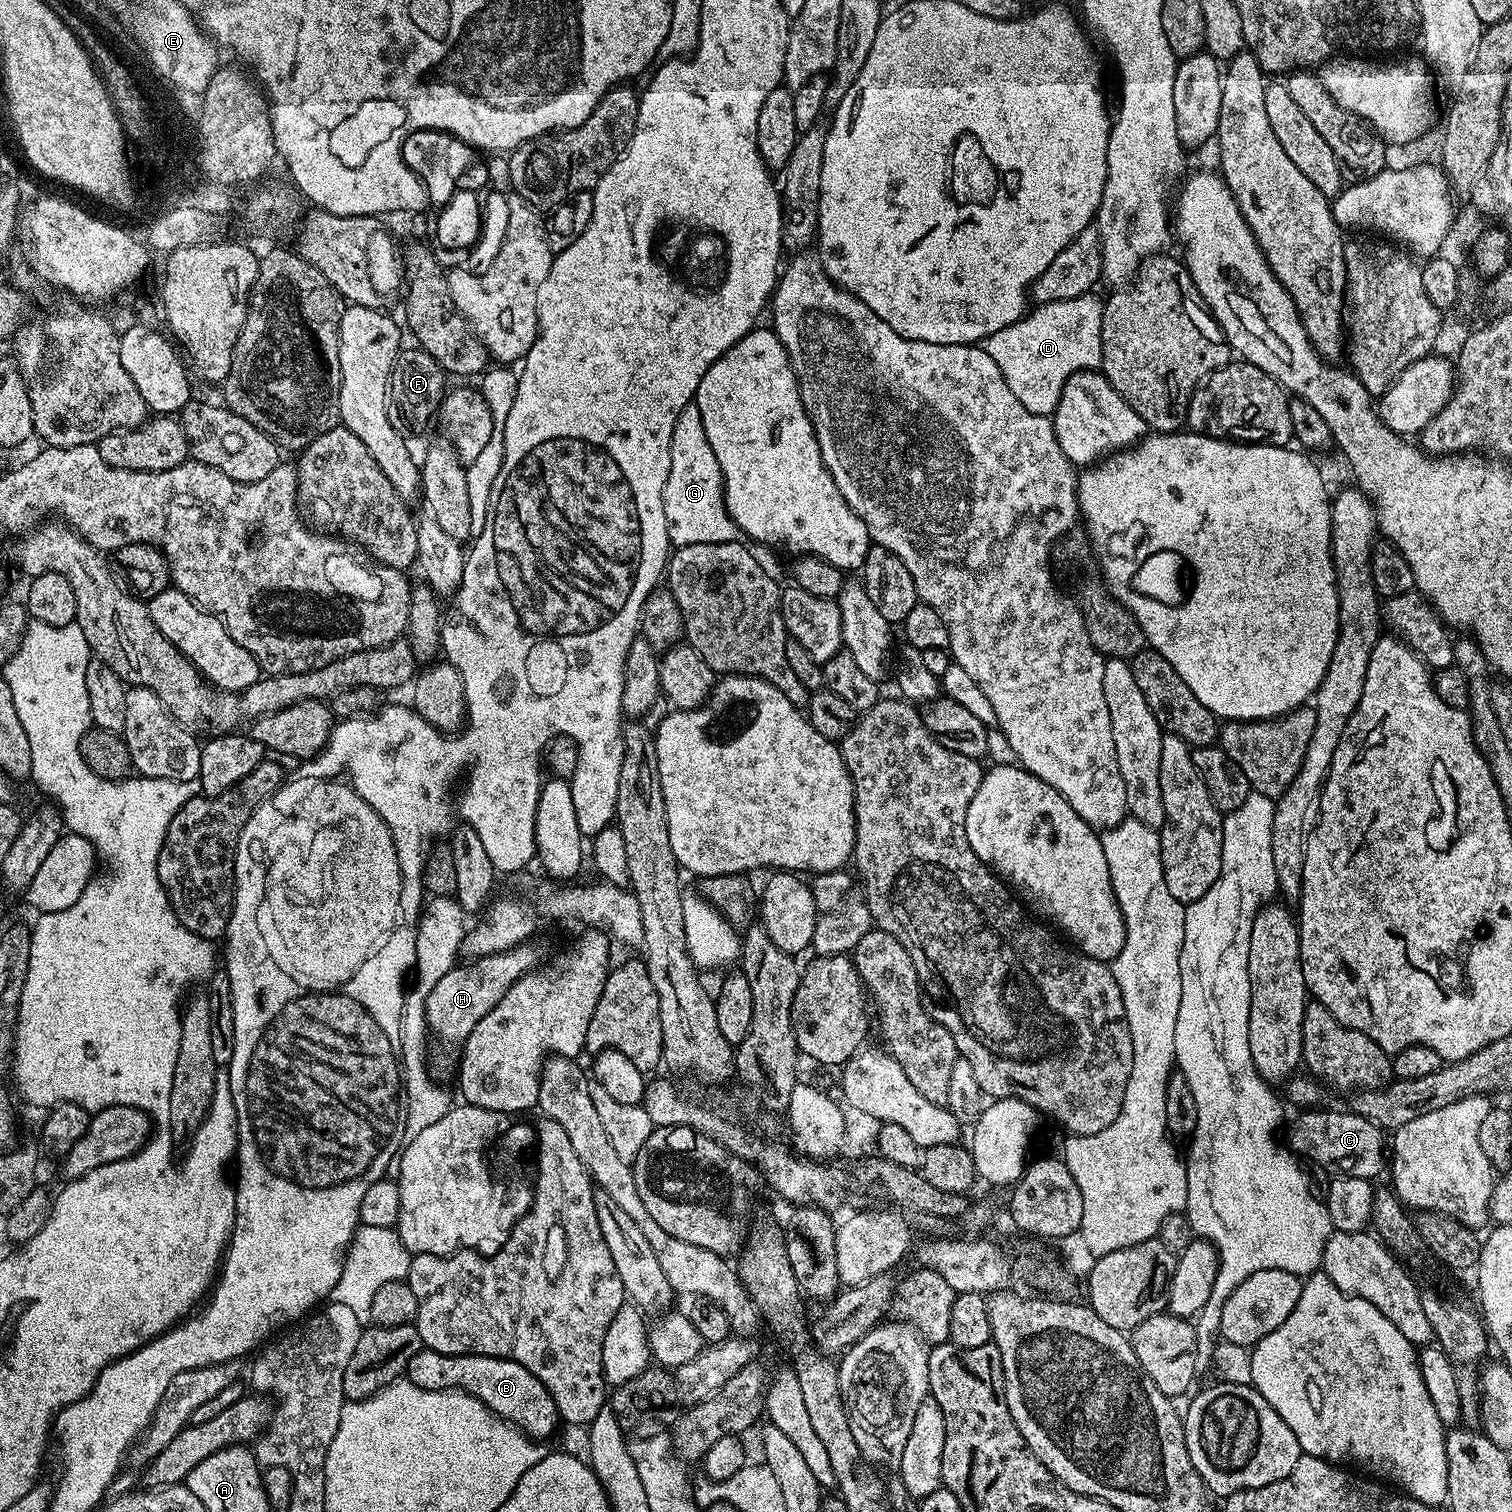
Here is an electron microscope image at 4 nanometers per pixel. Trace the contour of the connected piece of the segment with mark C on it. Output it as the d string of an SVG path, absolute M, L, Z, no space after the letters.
M1304 1110L1292 1124L1286 1144L1297 1157L1305 1158L1317 1164L1333 1177L1353 1176L1377 1179L1376 1175L1386 1168L1386 1136L1374 1122L1354 1114L1351 1110L1344 1112L1320 1112L1321 1110Z

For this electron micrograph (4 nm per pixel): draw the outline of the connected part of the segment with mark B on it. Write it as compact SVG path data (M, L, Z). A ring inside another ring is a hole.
M422 1350L410 1358L406 1378L422 1390L458 1388L461 1392L468 1392L481 1400L495 1416L513 1424L537 1442L547 1441L547 1436L562 1424L554 1398L550 1398L550 1390L546 1390L526 1366L513 1360L493 1356L447 1356Z

